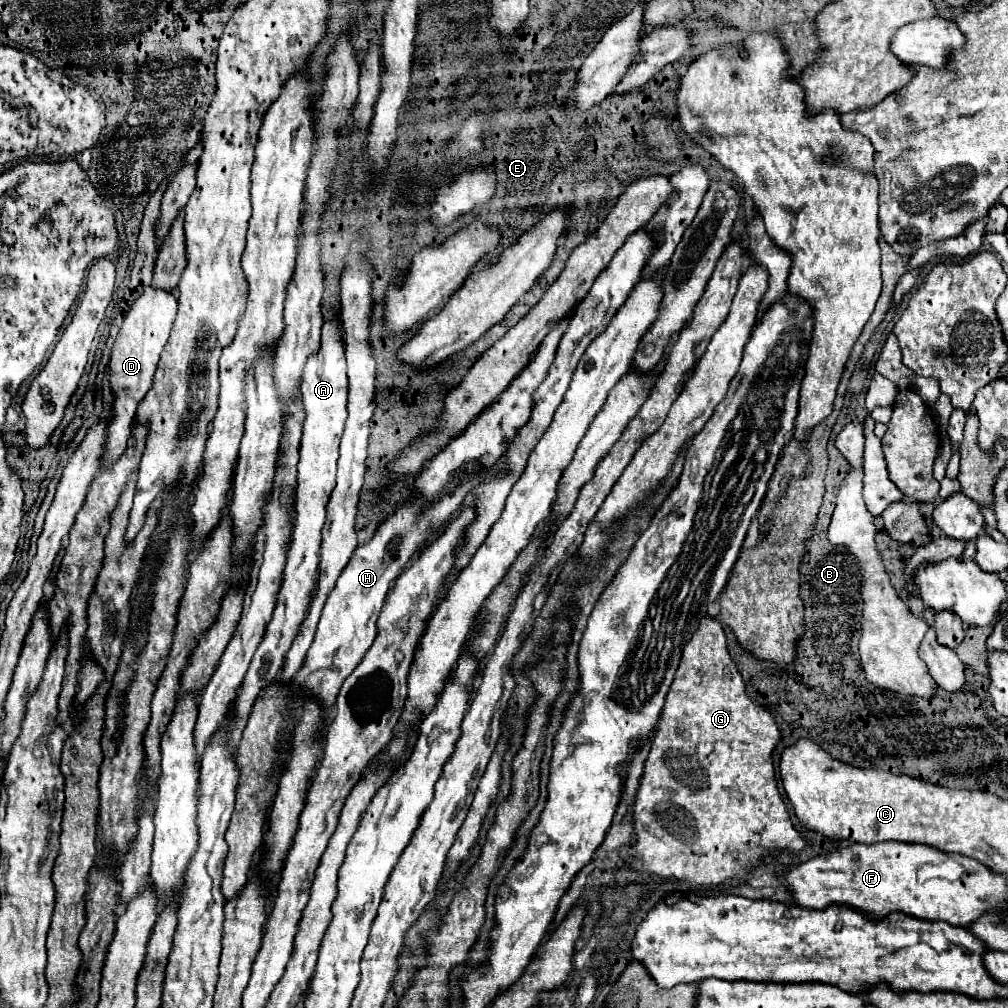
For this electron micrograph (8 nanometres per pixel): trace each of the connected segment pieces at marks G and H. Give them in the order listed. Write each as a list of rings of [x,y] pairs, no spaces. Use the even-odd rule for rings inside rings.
[[[702,617],[698,629],[694,631],[692,639],[688,641],[688,645],[682,651],[682,659],[676,671],[676,677],[670,685],[670,693],[666,697],[666,705],[660,713],[658,725],[656,725],[656,733],[652,737],[652,749],[648,759],[644,761],[644,775],[640,779],[640,787],[636,793],[636,799],[632,803],[632,837],[634,837],[634,847],[636,847],[636,855],[632,855],[628,859],[628,865],[634,871],[642,871],[642,873],[654,873],[660,877],[668,877],[668,879],[678,879],[678,881],[688,881],[692,885],[718,885],[724,879],[730,877],[740,877],[742,869],[746,869],[748,865],[758,865],[760,857],[768,851],[774,849],[792,849],[798,851],[804,847],[804,839],[802,835],[792,827],[790,817],[788,817],[788,809],[784,811],[784,801],[778,793],[778,785],[774,779],[774,765],[772,765],[772,751],[776,747],[780,739],[780,731],[778,725],[774,721],[774,717],[760,705],[756,705],[752,699],[748,699],[746,689],[744,689],[744,681],[742,675],[736,669],[736,663],[732,661],[732,657],[728,655],[726,649],[726,637],[722,631],[722,625],[712,619],[712,617]]]
[[[574,309],[564,319],[560,319],[556,327],[552,327],[544,343],[530,357],[528,365],[500,393],[496,403],[486,407],[464,433],[452,439],[438,455],[434,455],[424,465],[402,505],[376,529],[372,539],[356,547],[348,567],[342,571],[336,587],[332,589],[324,605],[314,643],[306,653],[306,661],[294,677],[296,685],[306,687],[304,695],[314,695],[316,699],[320,699],[320,703],[324,703],[324,707],[334,705],[340,685],[356,669],[376,637],[376,621],[392,581],[406,569],[408,561],[424,547],[428,537],[438,533],[438,529],[452,517],[452,513],[456,513],[464,505],[464,501],[476,489],[476,483],[480,483],[486,471],[490,471],[500,461],[512,439],[516,439],[518,431],[524,427],[524,423],[528,423],[534,407],[532,395],[548,377],[548,369],[552,365],[558,343],[568,329],[572,313]]]

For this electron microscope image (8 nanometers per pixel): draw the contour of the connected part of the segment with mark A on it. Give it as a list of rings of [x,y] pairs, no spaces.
[[[326,321],[322,325],[322,347],[312,359],[308,359],[302,375],[302,401],[304,401],[304,427],[302,427],[302,441],[300,441],[300,461],[298,469],[298,485],[296,485],[296,525],[292,531],[292,543],[288,549],[288,561],[284,567],[284,583],[278,591],[276,609],[272,613],[272,621],[266,627],[264,639],[252,657],[250,669],[244,677],[240,687],[240,695],[236,697],[236,729],[230,735],[232,747],[240,741],[242,731],[246,727],[248,713],[258,697],[260,689],[274,681],[284,665],[284,657],[296,639],[300,625],[306,617],[310,607],[310,593],[316,589],[316,573],[320,563],[320,541],[322,541],[322,525],[326,521],[326,503],[334,489],[336,479],[336,459],[338,459],[338,445],[344,431],[344,423],[348,417],[348,377],[346,377],[346,359],[344,359],[344,345],[340,339],[338,323]]]

